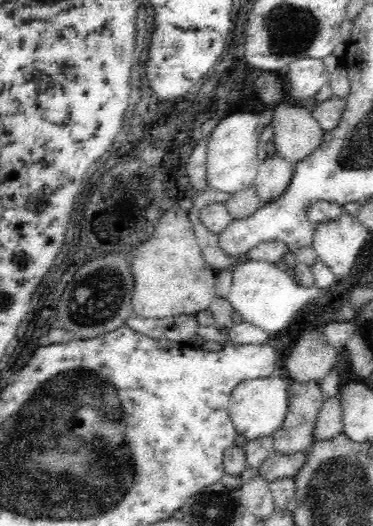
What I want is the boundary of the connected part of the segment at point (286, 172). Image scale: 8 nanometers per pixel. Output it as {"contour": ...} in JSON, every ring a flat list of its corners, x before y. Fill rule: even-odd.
{"contour":[[270,150,262,163,259,163,257,175,253,182,258,198,263,204,268,204,280,198,286,186,292,180,293,166,280,155]]}

